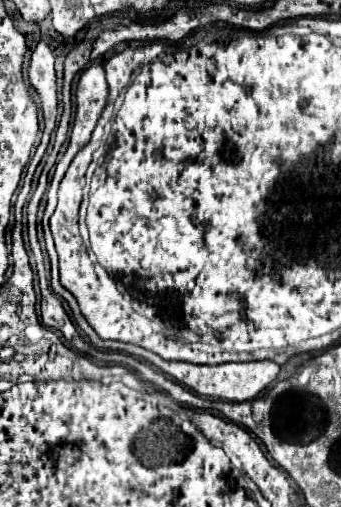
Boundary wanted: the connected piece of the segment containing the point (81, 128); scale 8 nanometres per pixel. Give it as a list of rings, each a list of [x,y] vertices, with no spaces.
[[[93,63],[89,69],[83,71],[83,75],[81,75],[81,79],[79,79],[79,83],[77,83],[77,91],[75,91],[75,97],[77,97],[77,111],[75,111],[75,119],[73,119],[73,131],[71,131],[69,147],[67,147],[65,155],[61,157],[61,161],[55,165],[55,175],[53,175],[51,185],[49,185],[49,189],[47,189],[47,205],[45,205],[45,211],[43,211],[43,227],[47,227],[47,221],[49,221],[49,217],[53,215],[53,209],[55,209],[55,205],[57,205],[57,185],[59,185],[59,181],[63,179],[63,175],[65,175],[69,163],[73,161],[73,157],[77,155],[77,151],[83,149],[83,147],[89,143],[91,133],[93,133],[93,129],[95,129],[95,125],[97,125],[97,121],[99,121],[99,117],[101,117],[101,113],[103,113],[103,109],[105,109],[105,105],[107,105],[107,95],[109,95],[109,87],[107,87],[107,81],[105,81],[105,69],[103,69],[101,63]]]

